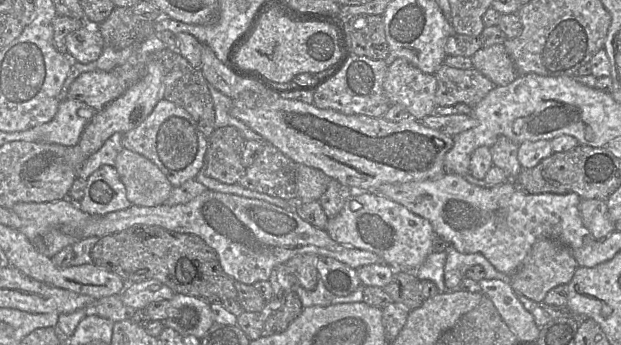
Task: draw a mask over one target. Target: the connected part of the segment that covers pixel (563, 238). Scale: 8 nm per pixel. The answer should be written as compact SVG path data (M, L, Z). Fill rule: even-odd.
M454 173L430 180L382 184L369 192L401 204L427 219L434 233L458 252L480 253L497 271L506 275L512 275L522 265L539 238L548 238L569 249L576 249L591 237L579 211L582 199L575 193L526 194L517 190L512 181L481 187Z

